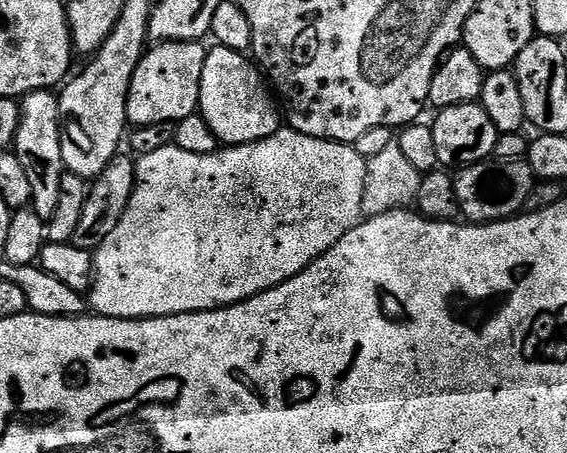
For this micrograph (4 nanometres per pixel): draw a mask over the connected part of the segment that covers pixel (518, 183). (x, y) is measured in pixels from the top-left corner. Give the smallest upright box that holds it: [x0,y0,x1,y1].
[454,157,536,223]

